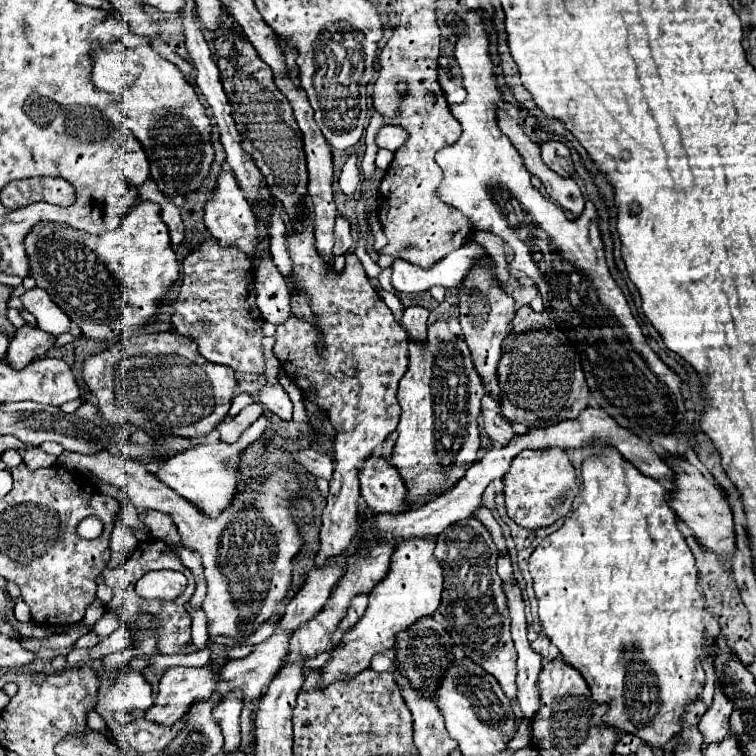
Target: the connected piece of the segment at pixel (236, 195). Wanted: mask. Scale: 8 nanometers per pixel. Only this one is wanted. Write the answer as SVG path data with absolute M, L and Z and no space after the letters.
M222 168L220 174L218 174L218 180L216 180L216 188L210 192L210 198L206 200L204 204L204 224L208 228L208 232L218 240L218 242L224 242L224 244L236 244L240 250L244 250L246 254L252 254L254 252L254 246L256 246L256 236L258 236L258 230L256 230L256 218L250 210L250 204L246 202L238 182L236 182L236 176L232 174L230 168Z

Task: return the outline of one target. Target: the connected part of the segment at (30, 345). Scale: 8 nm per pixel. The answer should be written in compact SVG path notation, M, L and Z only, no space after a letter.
M24 324L22 328L16 330L14 338L10 340L6 358L12 362L12 366L26 366L26 362L32 362L32 358L44 356L46 350L50 350L56 342L56 336L40 330L38 326Z

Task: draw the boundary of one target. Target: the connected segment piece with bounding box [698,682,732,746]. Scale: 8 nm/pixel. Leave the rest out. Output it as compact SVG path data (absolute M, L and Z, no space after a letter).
M718 682L714 700L698 724L700 732L704 734L704 746L708 746L708 742L716 742L716 740L720 742L720 738L724 738L724 734L728 734L730 714L732 714L732 702L726 698L722 682Z

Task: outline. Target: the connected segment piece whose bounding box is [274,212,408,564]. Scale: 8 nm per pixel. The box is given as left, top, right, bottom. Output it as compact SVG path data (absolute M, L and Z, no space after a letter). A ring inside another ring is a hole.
M308 212L300 216L300 226L300 232L288 230L286 234L286 246L294 262L290 282L296 286L294 292L298 296L310 300L312 320L290 314L288 322L278 324L274 354L302 396L328 412L328 420L336 428L334 478L322 512L320 550L316 556L316 564L324 564L326 558L344 552L352 534L358 530L360 466L398 426L400 404L396 392L408 368L408 334L370 286L362 264L346 262L344 270L336 272L316 250L314 226ZM318 340L324 340L320 352L316 346Z

